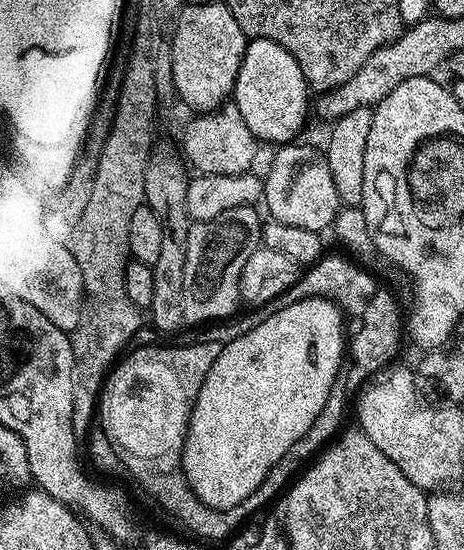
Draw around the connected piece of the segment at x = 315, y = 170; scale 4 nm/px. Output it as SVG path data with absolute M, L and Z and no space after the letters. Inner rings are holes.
M306 144L296 148L289 148L272 167L271 205L273 217L282 227L290 230L332 231L339 220L343 207L339 192L339 179L335 177L335 164L332 153L328 149L316 150L316 145ZM282 222L282 223L281 223Z

